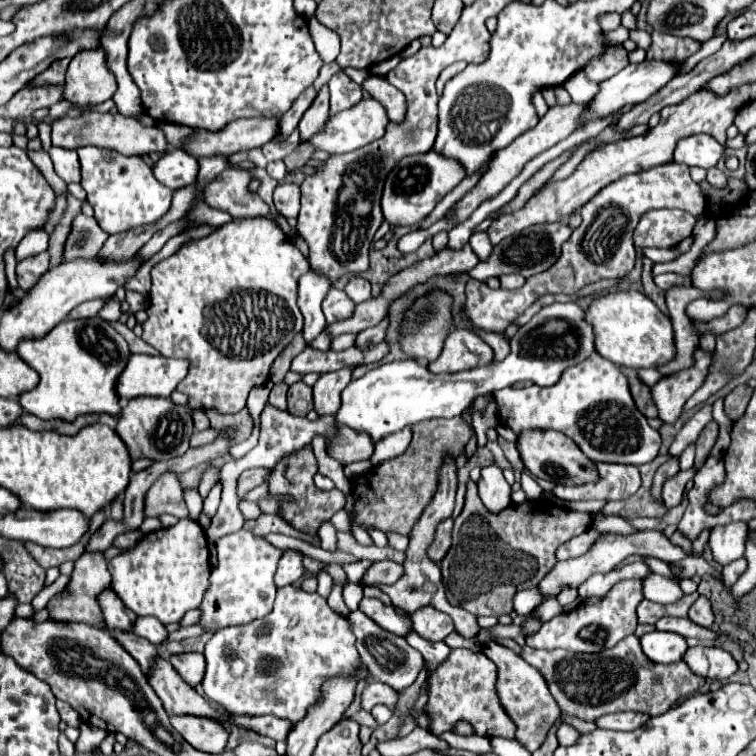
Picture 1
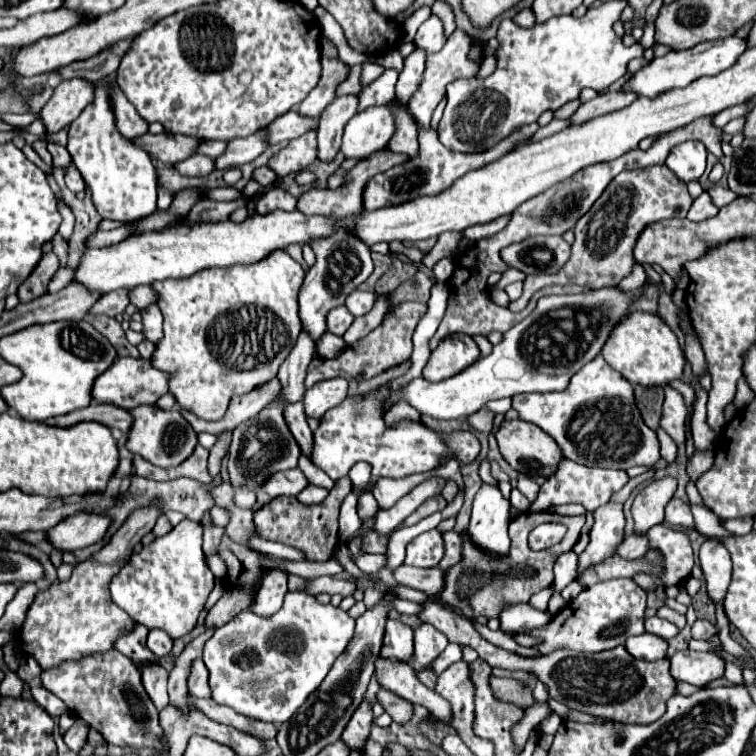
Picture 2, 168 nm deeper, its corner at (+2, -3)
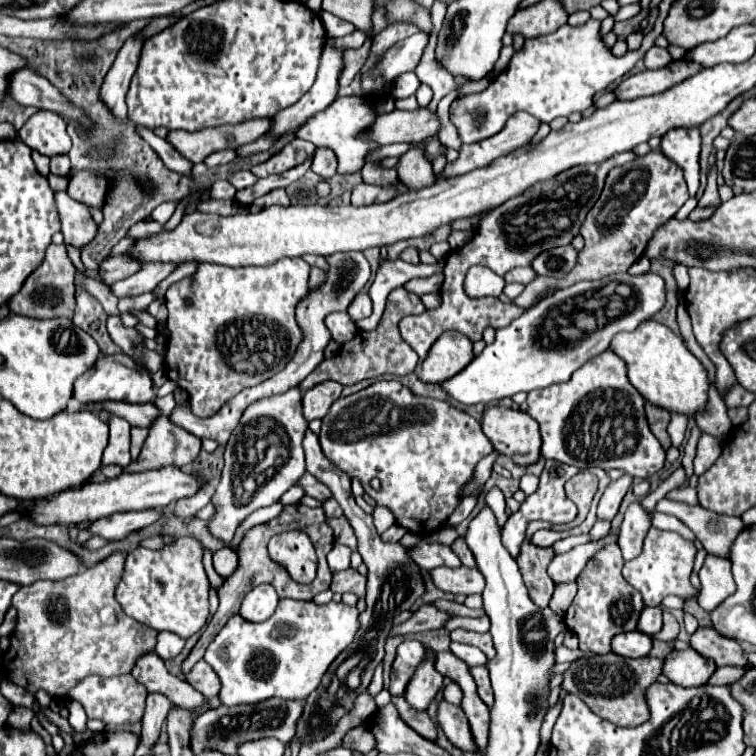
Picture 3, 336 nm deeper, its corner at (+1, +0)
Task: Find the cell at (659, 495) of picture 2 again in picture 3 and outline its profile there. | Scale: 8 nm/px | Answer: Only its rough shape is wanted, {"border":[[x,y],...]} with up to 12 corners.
{"border":[[633,502],[617,540],[623,560],[639,556],[651,514]]}

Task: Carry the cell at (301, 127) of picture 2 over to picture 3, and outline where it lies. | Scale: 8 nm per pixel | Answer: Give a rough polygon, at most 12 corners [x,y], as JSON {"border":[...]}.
{"border":[[337,98],[297,138],[333,150],[339,174],[365,166],[377,142],[361,138],[375,114],[365,98]]}

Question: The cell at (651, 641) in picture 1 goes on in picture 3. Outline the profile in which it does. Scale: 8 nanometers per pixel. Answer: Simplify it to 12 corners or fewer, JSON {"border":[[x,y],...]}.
{"border":[[639,630],[615,634],[611,652],[641,658],[651,638]]}

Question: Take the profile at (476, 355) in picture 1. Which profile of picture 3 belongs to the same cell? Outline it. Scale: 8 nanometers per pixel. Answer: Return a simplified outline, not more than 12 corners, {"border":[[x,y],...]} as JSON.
{"border":[[445,332],[417,376],[441,384],[473,358],[469,338]]}

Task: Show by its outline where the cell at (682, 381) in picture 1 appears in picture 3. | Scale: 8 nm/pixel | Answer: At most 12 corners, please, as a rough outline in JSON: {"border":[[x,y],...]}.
{"border":[[673,414],[667,430],[671,444],[681,448],[687,418]]}

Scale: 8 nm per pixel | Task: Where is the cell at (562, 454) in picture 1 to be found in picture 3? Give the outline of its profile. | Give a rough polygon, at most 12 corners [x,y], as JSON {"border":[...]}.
{"border":[[487,406],[483,434],[515,464],[539,460],[539,426],[517,408]]}

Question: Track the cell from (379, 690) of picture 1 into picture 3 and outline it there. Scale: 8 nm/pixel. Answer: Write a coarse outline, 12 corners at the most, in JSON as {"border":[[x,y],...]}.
{"border":[[391,698],[417,734],[437,740],[437,726],[425,714],[411,710],[405,698]]}

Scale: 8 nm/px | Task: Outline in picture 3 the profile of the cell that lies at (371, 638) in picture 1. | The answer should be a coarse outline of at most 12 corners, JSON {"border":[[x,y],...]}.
{"border":[[439,704],[439,726],[463,752],[481,754],[459,706]]}

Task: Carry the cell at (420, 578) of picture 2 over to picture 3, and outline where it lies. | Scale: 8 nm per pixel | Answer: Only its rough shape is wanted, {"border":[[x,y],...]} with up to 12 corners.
{"border":[[435,568],[439,590],[481,594],[485,578],[477,568]]}

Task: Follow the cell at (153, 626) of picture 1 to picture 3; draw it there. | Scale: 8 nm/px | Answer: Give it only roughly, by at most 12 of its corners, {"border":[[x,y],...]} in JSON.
{"border":[[159,634],[155,652],[175,658],[185,646],[177,634]]}

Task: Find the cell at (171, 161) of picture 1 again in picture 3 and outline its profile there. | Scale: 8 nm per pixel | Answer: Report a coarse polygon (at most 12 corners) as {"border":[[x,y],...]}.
{"border":[[221,150],[211,154],[207,166],[223,166],[237,158],[235,150]]}

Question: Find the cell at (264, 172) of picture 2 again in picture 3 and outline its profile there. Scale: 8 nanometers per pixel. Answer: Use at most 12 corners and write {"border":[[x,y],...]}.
{"border":[[237,170],[227,178],[237,190],[255,184],[249,170]]}

